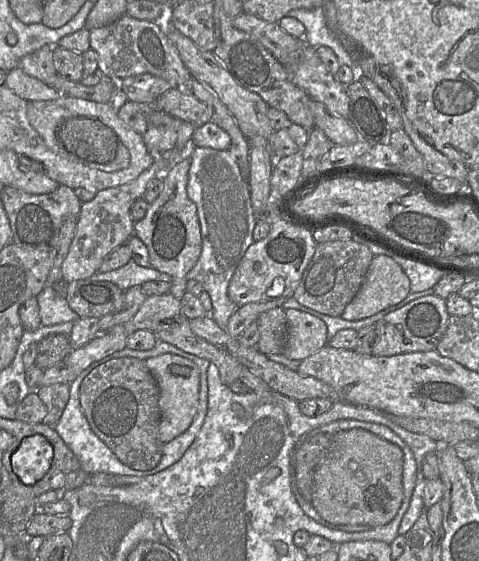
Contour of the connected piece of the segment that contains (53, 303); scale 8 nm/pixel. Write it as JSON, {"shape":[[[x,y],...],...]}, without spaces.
{"shape":[[[45,286],[36,299],[42,326],[75,322],[79,318],[70,308],[63,292],[58,291],[58,286]]]}

